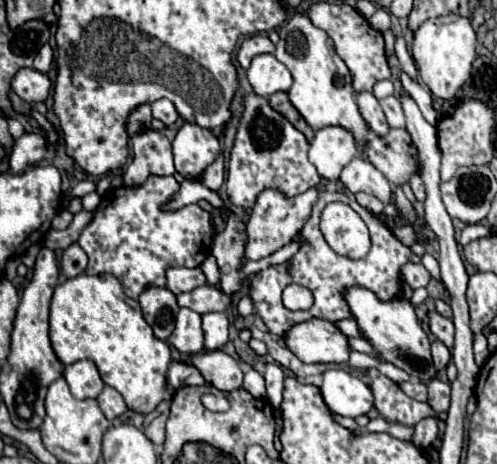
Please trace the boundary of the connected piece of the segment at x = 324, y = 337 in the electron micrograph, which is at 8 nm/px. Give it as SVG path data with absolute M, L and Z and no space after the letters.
M312 318L294 324L284 334L286 348L306 364L316 362L348 362L346 336L328 320Z

